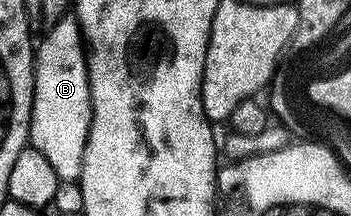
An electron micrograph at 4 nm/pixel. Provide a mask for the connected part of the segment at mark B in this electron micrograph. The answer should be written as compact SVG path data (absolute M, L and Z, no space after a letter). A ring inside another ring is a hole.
M67 17L49 28L34 53L34 104L30 114L29 146L35 147L56 169L59 180L74 181L82 174L82 158L90 132L90 78L86 72L86 48L77 18Z

